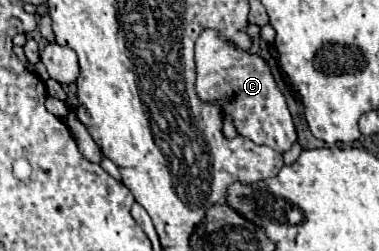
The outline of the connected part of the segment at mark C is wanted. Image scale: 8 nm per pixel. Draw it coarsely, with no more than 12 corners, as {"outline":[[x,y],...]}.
{"outline":[[206,29],[196,91],[236,131],[284,153],[296,141],[268,63]]}

